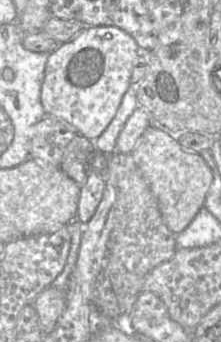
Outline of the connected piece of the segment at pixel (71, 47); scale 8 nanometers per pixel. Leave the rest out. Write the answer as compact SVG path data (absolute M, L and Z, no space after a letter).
M86 26L78 35L76 35L70 41L60 44L60 46L49 54L45 76L41 87L41 103L47 116L55 117L65 124L74 128L80 135L86 137L91 141L95 141L109 126L113 118L115 117L117 110L121 104L123 96L127 90L131 87L130 79L133 71L135 61L139 55L139 46L134 38L115 26Z

